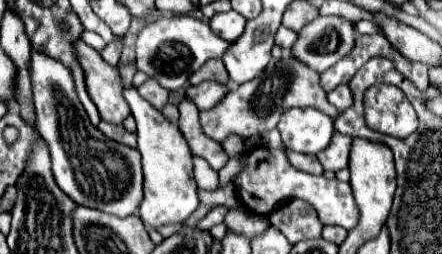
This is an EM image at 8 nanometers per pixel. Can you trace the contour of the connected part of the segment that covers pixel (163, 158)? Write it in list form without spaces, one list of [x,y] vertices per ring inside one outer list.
[[[134,87],[124,89],[124,97],[138,123],[136,149],[142,155],[144,171],[144,201],[140,205],[140,217],[154,229],[168,223],[182,223],[196,211],[200,203],[198,185],[192,173],[192,151],[178,125],[170,123],[158,109],[154,109],[146,99],[142,99]]]

